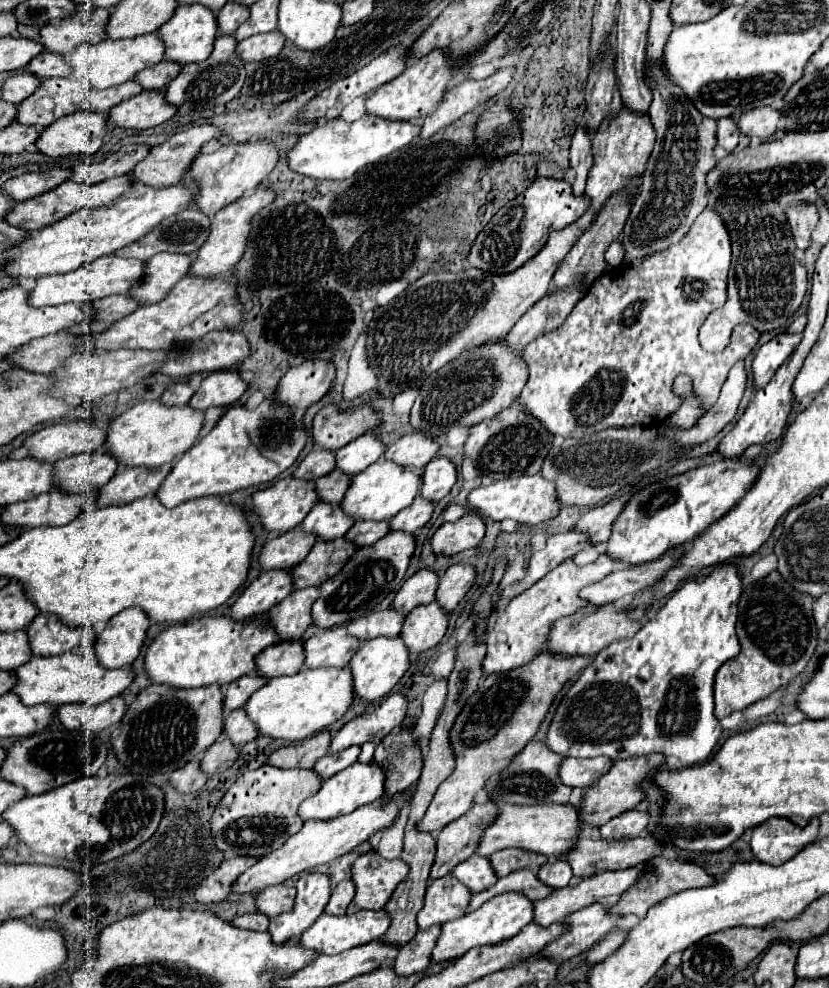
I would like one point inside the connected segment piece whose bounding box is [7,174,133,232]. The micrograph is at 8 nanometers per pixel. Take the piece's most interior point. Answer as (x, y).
(33, 215)

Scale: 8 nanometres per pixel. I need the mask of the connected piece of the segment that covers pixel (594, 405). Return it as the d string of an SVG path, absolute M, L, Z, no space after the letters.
M705 208L705 210L697 216L697 220L693 222L693 226L691 226L689 234L685 236L685 240L681 240L681 242L675 244L673 248L667 248L665 252L657 252L657 254L645 258L639 268L637 268L637 266L619 266L619 268L609 270L609 272L607 272L605 276L601 276L599 280L595 280L595 282L589 286L587 294L575 304L575 308L571 310L571 314L565 318L565 322L563 322L559 328L555 328L555 330L549 332L549 334L539 336L537 340L533 340L533 342L523 350L523 360L525 360L527 368L529 368L529 378L527 378L525 388L523 388L521 394L519 394L519 402L523 404L525 412L527 412L529 416L537 418L553 436L563 436L563 438L585 438L585 436L593 436L593 434L597 434L597 432L601 432L601 430L607 430L607 428L613 428L613 426L615 426L615 428L617 428L617 426L635 426L635 424L639 424L639 426L657 426L657 424L661 424L663 420L667 420L667 418L681 406L681 402L683 402L683 398L673 392L673 382L675 382L675 378L677 378L679 374L689 374L689 376L691 376L693 396L697 398L699 406L701 406L703 410L711 408L711 406L717 402L719 390L721 390L721 386L723 386L723 382L725 382L729 370L753 350L753 346L757 344L757 340L759 340L759 336L761 336L759 330L755 330L753 326L749 326L749 324L739 324L739 326L735 326L733 334L731 334L731 342L729 342L729 346L727 346L723 352L705 352L705 350L701 348L701 344L699 344L697 332L699 332L701 324L705 322L705 318L707 318L713 310L717 310L719 306L723 306L725 300L727 300L727 272L729 272L729 266L731 266L731 238L729 238L729 230L727 230L725 222L721 220L721 214L719 214L719 212L715 212L713 208Z

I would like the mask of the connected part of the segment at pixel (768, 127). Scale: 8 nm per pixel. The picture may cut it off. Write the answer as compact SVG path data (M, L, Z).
M759 106L749 112L743 112L739 118L739 130L745 136L759 136L769 140L777 132L777 124L785 118L781 110L775 110L771 106Z

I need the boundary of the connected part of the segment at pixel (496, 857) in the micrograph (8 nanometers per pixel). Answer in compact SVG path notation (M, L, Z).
M505 848L505 850L499 850L495 854L489 856L497 876L507 876L515 870L521 870L521 868L539 868L541 864L545 864L545 860L549 860L545 854L537 854L537 852L531 852L531 850L521 850L521 848Z

